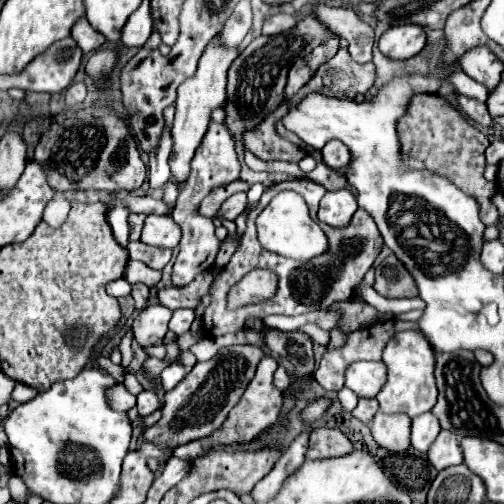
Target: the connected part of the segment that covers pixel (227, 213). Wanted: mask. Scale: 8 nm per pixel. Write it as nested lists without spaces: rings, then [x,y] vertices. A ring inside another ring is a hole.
[[[238,192],[234,196],[230,196],[228,200],[224,200],[224,204],[218,210],[218,218],[220,220],[236,220],[238,214],[246,208],[246,192]]]

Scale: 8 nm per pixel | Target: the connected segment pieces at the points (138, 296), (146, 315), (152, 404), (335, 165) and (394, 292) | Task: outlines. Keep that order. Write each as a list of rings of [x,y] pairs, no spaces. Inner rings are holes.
[[[134,284],[132,286],[132,298],[134,298],[134,308],[135,310],[142,310],[144,304],[146,304],[146,298],[148,298],[148,286],[144,284]]]
[[[154,304],[154,306],[146,306],[138,318],[134,320],[134,338],[138,340],[140,346],[152,346],[152,344],[160,344],[168,332],[168,322],[172,318],[172,310],[168,310],[162,304]]]
[[[150,390],[140,392],[140,394],[138,394],[138,404],[136,404],[136,408],[138,408],[138,414],[140,414],[140,416],[152,414],[156,408],[160,408],[158,396],[156,396],[154,392],[150,392]]]
[[[330,140],[322,148],[320,154],[322,154],[322,162],[332,170],[342,170],[350,162],[350,152],[348,152],[348,148],[344,144],[340,144],[340,140]]]
[[[392,254],[380,266],[376,266],[374,290],[382,292],[384,298],[406,298],[406,296],[412,298],[412,296],[418,296],[412,276],[408,276],[408,270]]]

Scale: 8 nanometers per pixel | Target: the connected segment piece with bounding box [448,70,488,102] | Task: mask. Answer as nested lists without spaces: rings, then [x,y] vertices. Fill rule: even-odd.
[[[454,70],[450,76],[448,76],[448,84],[452,84],[460,94],[464,96],[472,96],[476,100],[482,100],[486,102],[488,98],[488,88],[476,80],[472,80],[468,74],[464,74],[462,70]]]

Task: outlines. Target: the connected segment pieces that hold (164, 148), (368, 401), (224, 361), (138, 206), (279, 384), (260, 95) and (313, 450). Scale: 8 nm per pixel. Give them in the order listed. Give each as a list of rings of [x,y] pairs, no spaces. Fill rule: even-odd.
[[[164,128],[164,136],[160,142],[160,148],[150,154],[150,166],[148,166],[148,184],[150,188],[162,188],[170,178],[170,166],[168,156],[172,152],[172,140],[168,134],[168,128]]]
[[[360,398],[358,400],[358,406],[352,410],[352,414],[358,420],[362,420],[364,424],[368,424],[374,418],[376,412],[378,412],[378,402],[374,398]]]
[[[228,346],[208,362],[198,362],[176,388],[164,394],[162,418],[154,426],[144,430],[144,440],[156,440],[156,444],[174,450],[176,446],[212,434],[222,426],[228,412],[242,398],[246,386],[254,378],[256,366],[262,356],[264,350],[260,346]]]
[[[118,192],[114,194],[116,198],[124,200],[130,206],[130,212],[144,212],[144,214],[168,214],[172,210],[170,204],[164,200],[156,200],[152,196],[134,196],[128,192]]]
[[[280,364],[276,374],[274,374],[274,386],[280,390],[280,392],[286,392],[288,390],[288,372],[286,368]]]
[[[308,16],[300,20],[294,28],[290,28],[284,34],[278,36],[258,36],[252,40],[240,56],[232,62],[228,70],[228,86],[226,86],[226,128],[230,134],[244,142],[244,132],[256,128],[272,110],[276,110],[284,100],[284,86],[286,86],[286,74],[292,68],[292,64],[298,58],[304,58],[312,52],[318,44],[328,40],[332,34],[316,20],[314,16]]]
[[[316,428],[310,432],[310,446],[306,452],[306,460],[338,458],[350,454],[352,450],[354,446],[338,428]]]

